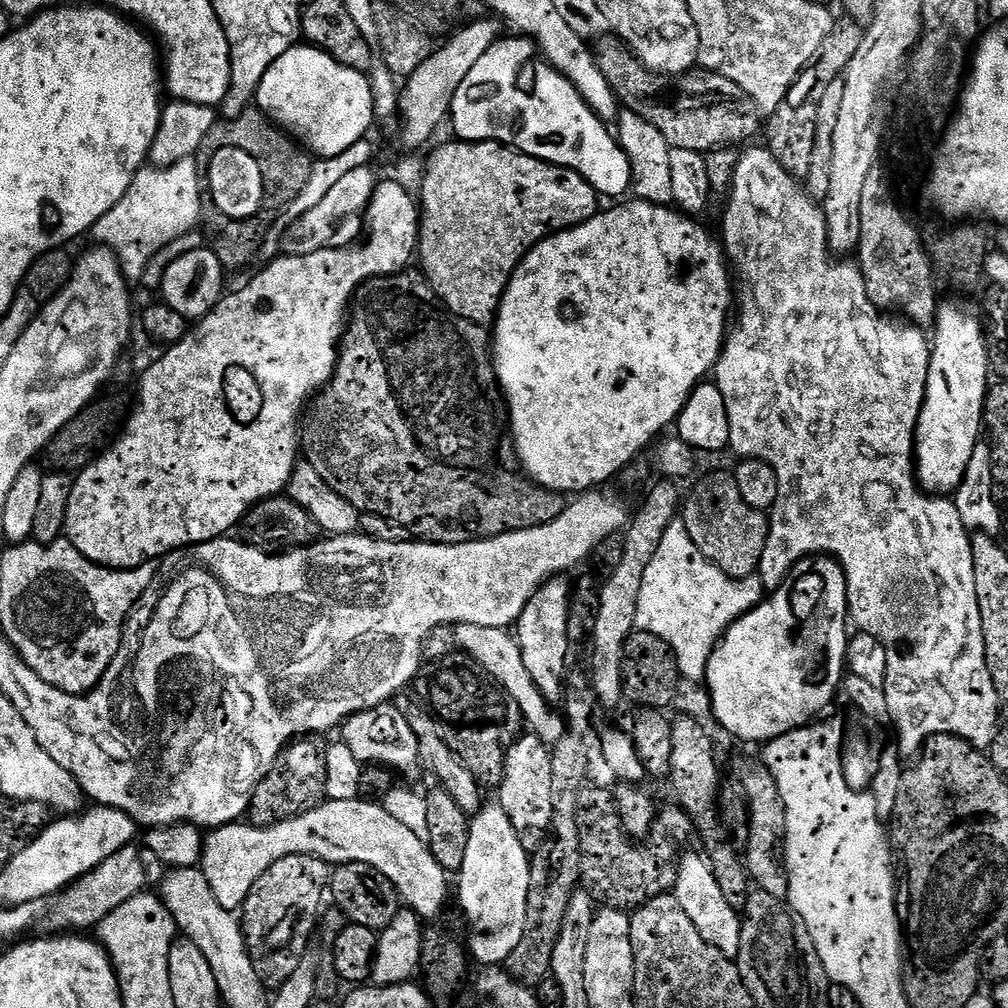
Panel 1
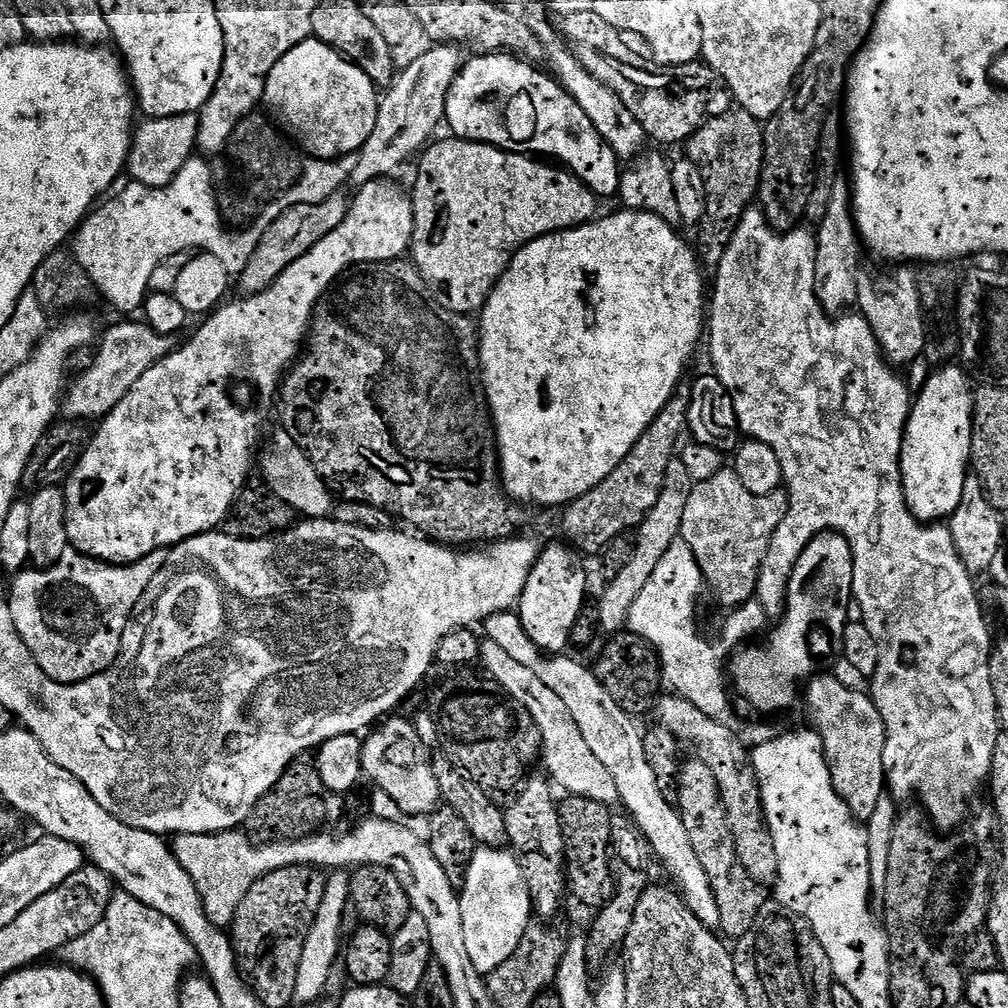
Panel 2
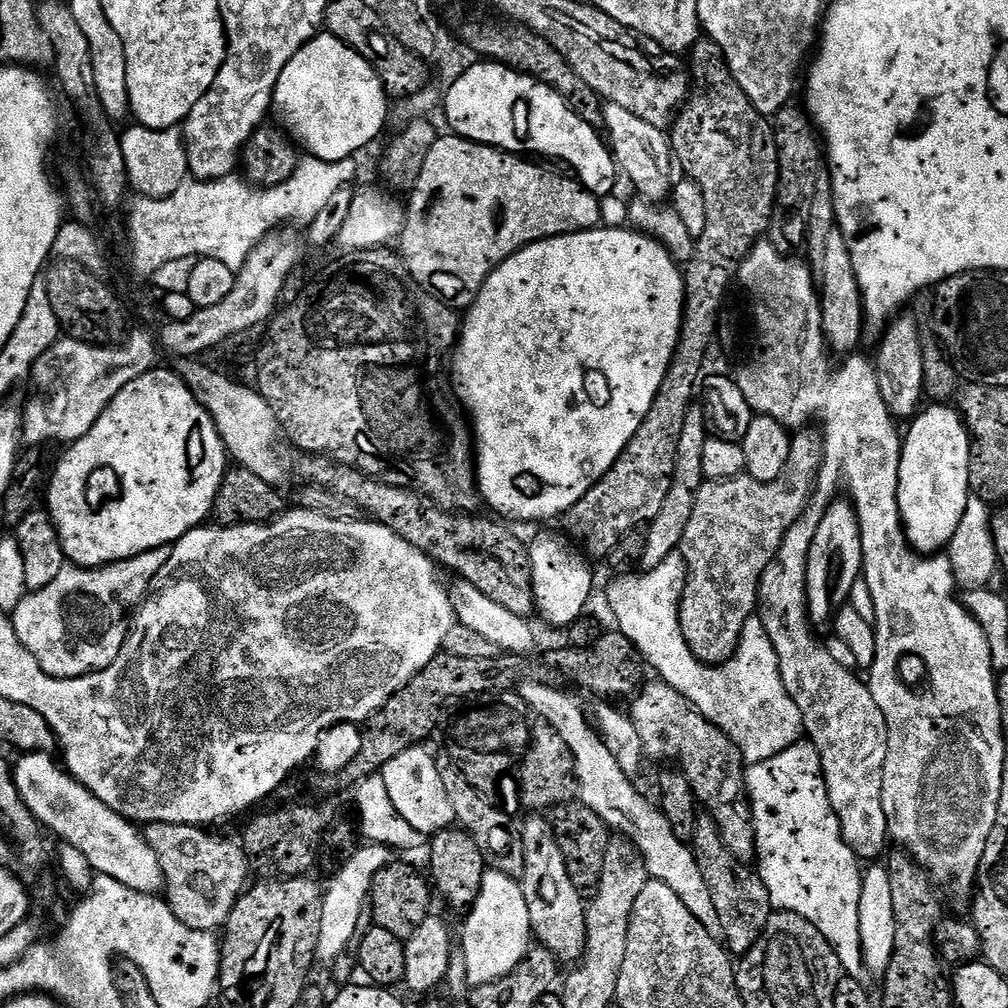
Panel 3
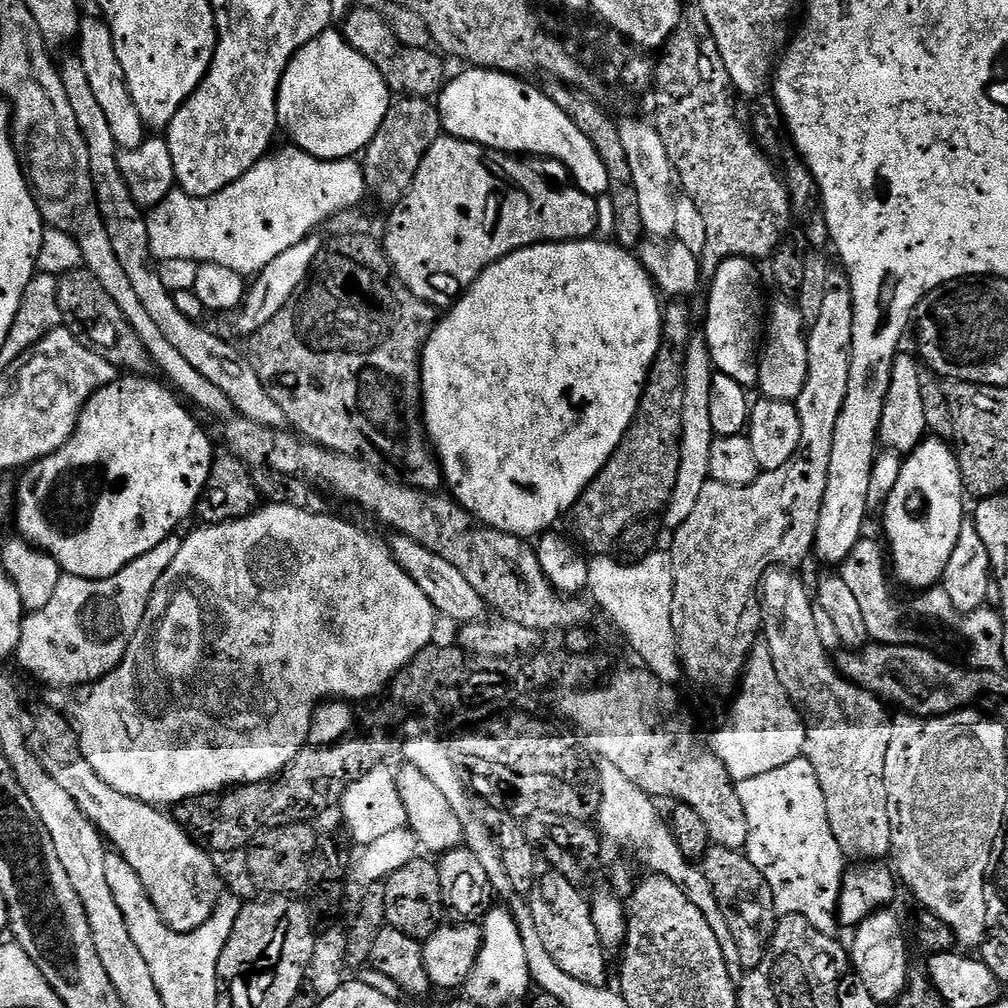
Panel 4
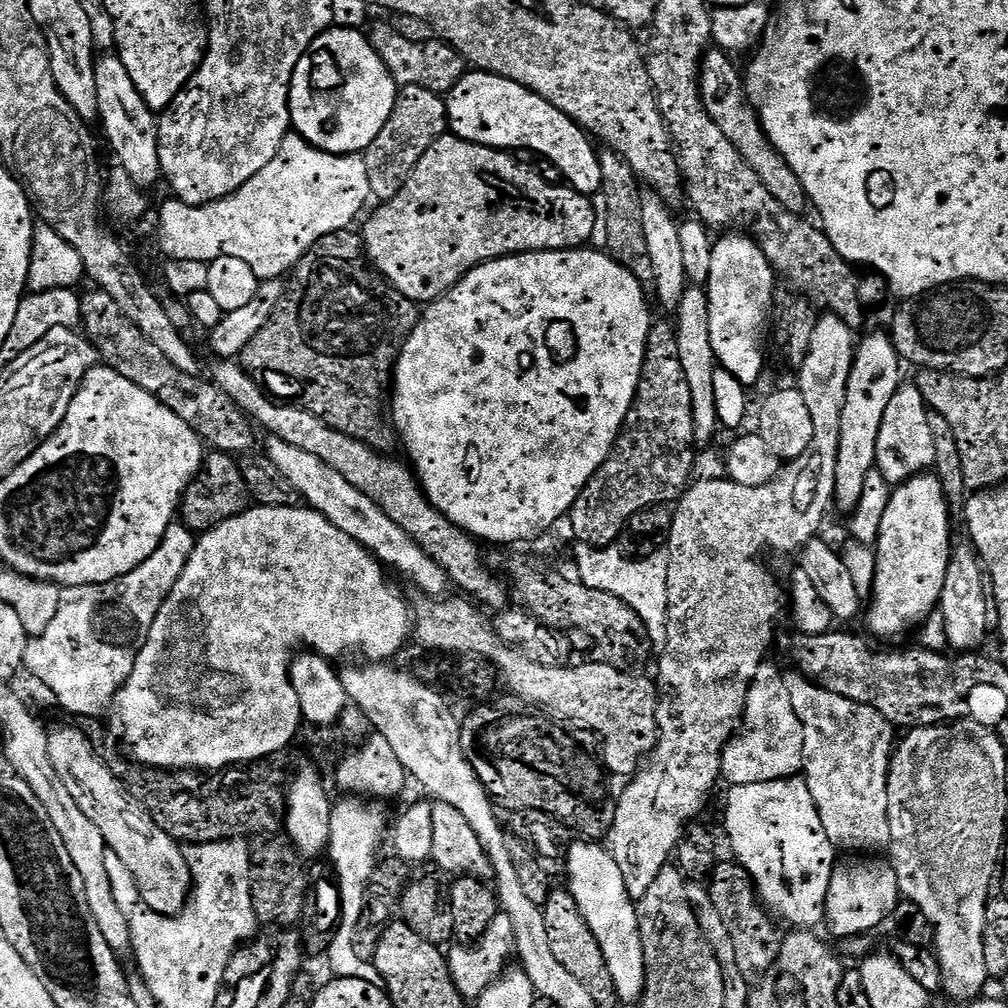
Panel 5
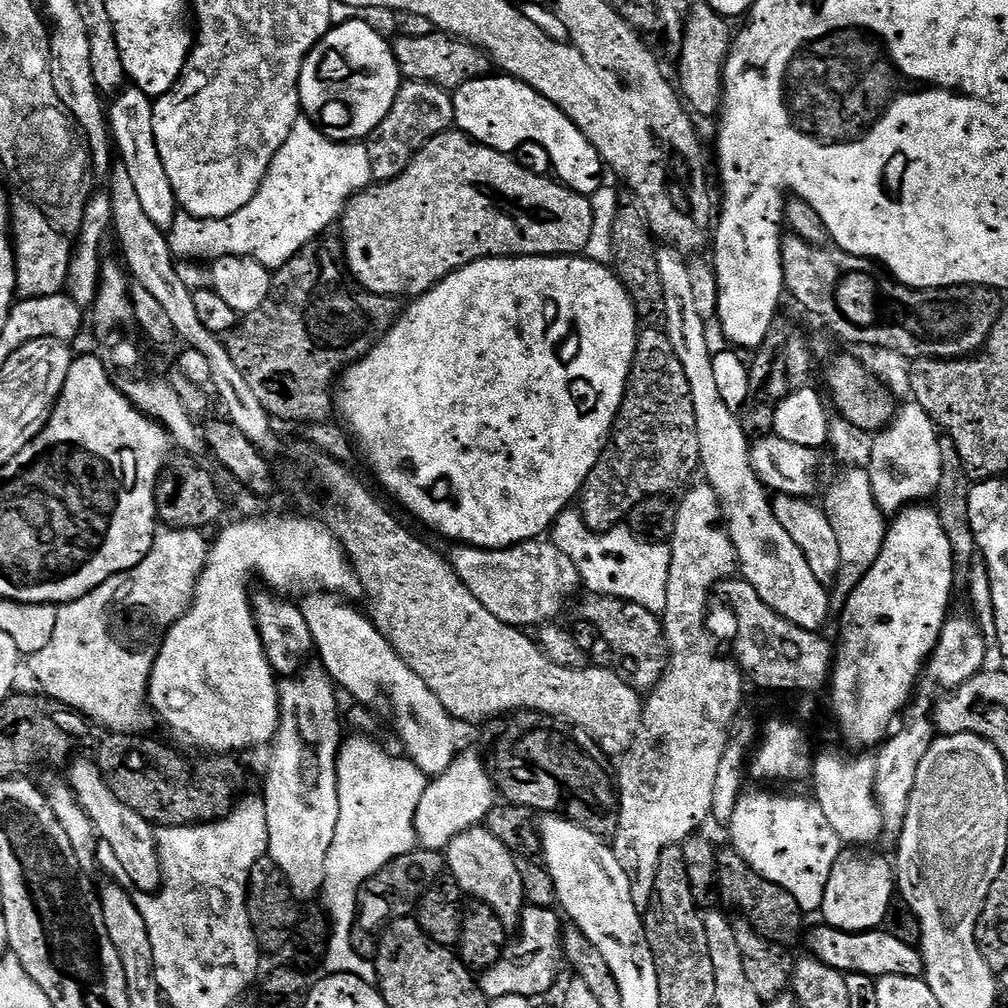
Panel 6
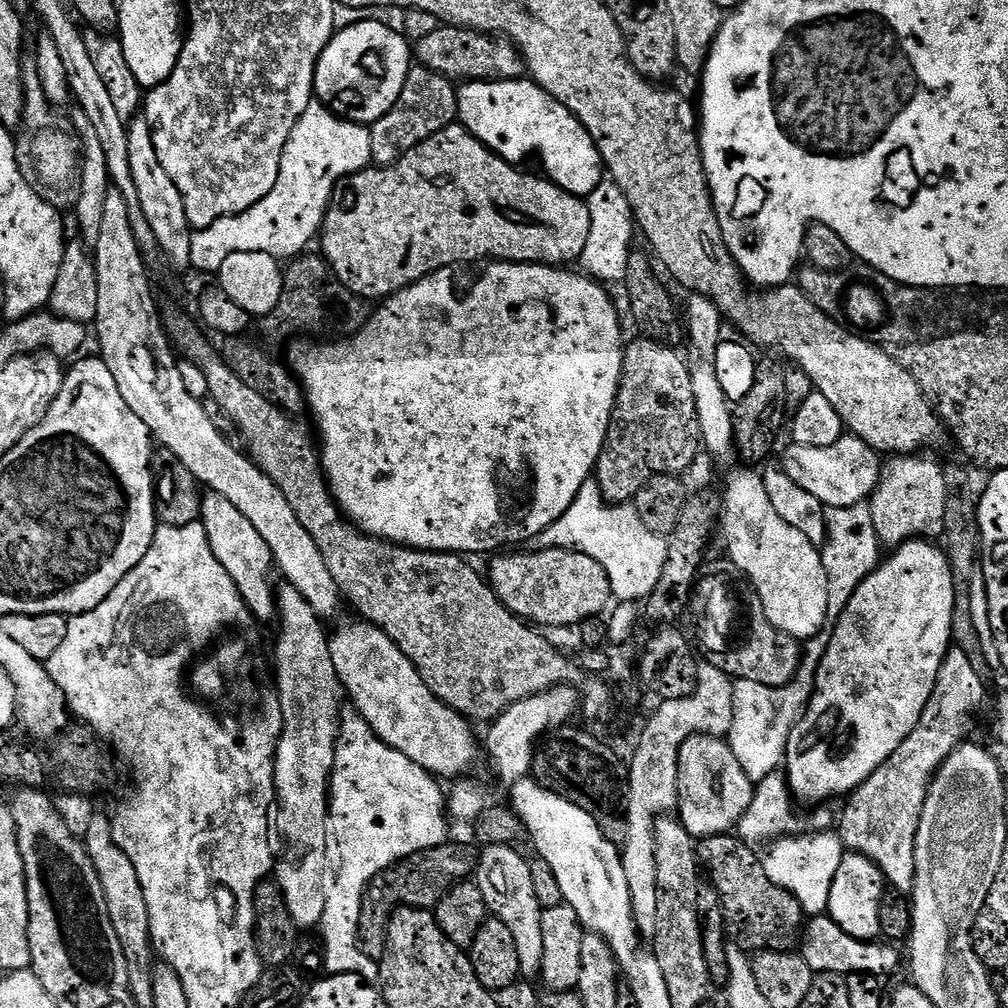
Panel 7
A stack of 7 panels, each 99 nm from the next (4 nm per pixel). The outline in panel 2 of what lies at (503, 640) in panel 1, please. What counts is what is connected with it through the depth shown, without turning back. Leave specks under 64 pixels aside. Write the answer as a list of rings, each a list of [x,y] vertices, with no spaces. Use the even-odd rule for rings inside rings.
[[[485,639],[481,643],[479,663],[484,664],[485,670],[488,671],[485,673],[495,680],[498,686],[502,686],[509,700],[533,716],[541,731],[542,761],[544,760],[545,768],[543,771],[553,781],[556,779],[569,796],[594,798],[594,802],[599,804],[615,805],[620,799],[618,786],[614,778],[610,778],[610,770],[606,770],[606,766],[602,766],[602,762],[598,762],[598,757],[591,752],[586,738],[582,738],[582,730],[578,730],[578,722],[570,718],[570,710],[566,710],[562,698],[558,698],[558,694],[554,694],[554,690],[550,690],[550,686],[546,686],[546,682],[542,682],[538,674],[534,674],[534,670],[529,670],[527,666],[521,666],[516,659],[510,658],[510,654],[506,654],[506,650],[498,646],[498,642]]]

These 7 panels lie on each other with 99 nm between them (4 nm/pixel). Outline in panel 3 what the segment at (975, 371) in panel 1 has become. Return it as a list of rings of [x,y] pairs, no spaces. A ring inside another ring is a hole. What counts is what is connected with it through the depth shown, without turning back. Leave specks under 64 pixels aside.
[[[933,403],[928,407],[907,425],[908,432],[906,428],[902,436],[898,510],[908,543],[921,554],[936,554],[947,549],[966,511],[972,442],[955,407],[947,403]]]

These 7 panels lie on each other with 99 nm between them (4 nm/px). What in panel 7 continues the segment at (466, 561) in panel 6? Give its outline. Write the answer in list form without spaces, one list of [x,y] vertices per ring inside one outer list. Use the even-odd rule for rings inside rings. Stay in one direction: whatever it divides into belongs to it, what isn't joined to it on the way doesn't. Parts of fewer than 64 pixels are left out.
[[[565,548],[520,551],[524,550],[513,551],[516,552],[513,556],[497,555],[497,560],[486,571],[486,579],[499,600],[521,620],[544,630],[568,628],[571,624],[580,626],[585,620],[599,617],[599,612],[609,607],[608,599],[612,596],[612,584],[608,581],[610,572],[594,562],[594,558]]]

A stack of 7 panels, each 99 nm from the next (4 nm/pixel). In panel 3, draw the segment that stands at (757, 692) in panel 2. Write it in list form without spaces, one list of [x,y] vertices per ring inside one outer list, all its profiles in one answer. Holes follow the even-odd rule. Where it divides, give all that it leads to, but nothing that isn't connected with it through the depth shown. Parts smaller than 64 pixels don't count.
[[[837,498],[828,505],[822,514],[822,522],[818,522],[818,530],[814,534],[812,544],[808,547],[809,560],[806,566],[808,619],[813,629],[820,630],[833,623],[836,611],[849,603],[851,587],[864,571],[862,558],[862,542],[860,541],[860,520],[856,517],[856,510],[847,499]]]

